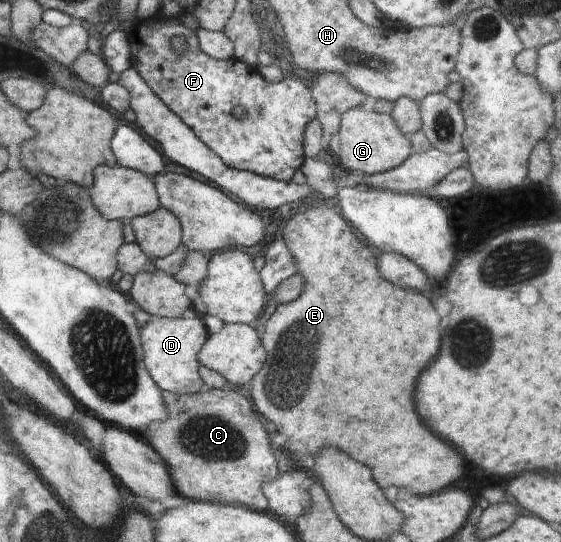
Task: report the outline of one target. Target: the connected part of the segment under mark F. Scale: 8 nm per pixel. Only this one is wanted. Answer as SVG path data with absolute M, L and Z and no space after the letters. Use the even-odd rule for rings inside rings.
M174 17L139 18L125 31L130 46L131 67L146 82L146 86L154 92L173 113L178 115L184 124L212 152L215 152L226 166L236 170L248 170L260 174L264 178L272 178L284 182L293 180L294 172L298 172L305 162L305 130L310 121L317 118L317 103L312 91L301 81L284 78L278 83L264 80L256 67L236 58L216 60L200 50L196 31ZM172 38L184 38L188 48L184 54L176 54L172 48ZM242 108L244 118L234 118L232 110Z

